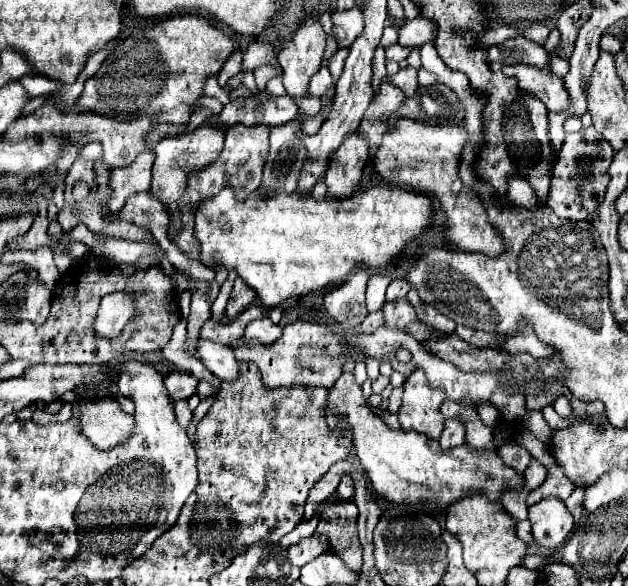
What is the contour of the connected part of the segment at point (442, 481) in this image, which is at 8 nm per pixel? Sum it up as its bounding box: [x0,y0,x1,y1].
[325,372,525,510]

